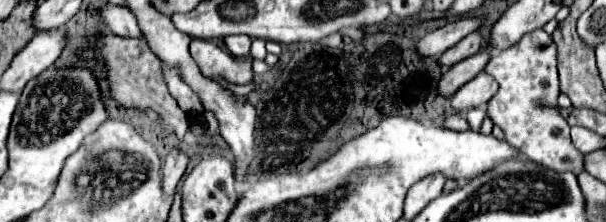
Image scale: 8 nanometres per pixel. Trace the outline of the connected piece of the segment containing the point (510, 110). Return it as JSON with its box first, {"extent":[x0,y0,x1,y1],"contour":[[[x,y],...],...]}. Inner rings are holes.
{"extent":[485,30,583,172],"contour":[[[545,30],[525,34],[515,46],[495,52],[485,72],[499,82],[497,94],[487,104],[487,116],[505,132],[505,142],[523,158],[533,160],[551,170],[583,172],[583,154],[575,150],[569,124],[557,110],[559,76],[557,76],[557,44]]]}

